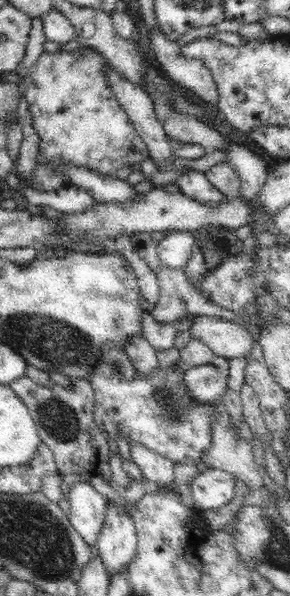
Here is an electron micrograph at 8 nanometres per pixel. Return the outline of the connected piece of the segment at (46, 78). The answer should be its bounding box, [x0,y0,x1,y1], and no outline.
[24,47,150,192]

